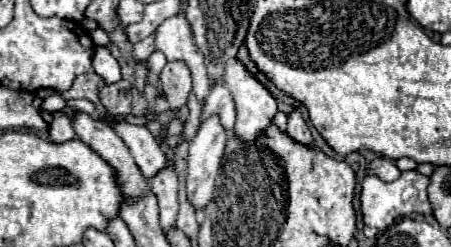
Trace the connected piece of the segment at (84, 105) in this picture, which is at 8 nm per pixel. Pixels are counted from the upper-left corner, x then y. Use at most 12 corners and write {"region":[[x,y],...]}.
{"region":[[67,100],[67,108],[77,112],[95,114],[89,100]]}

